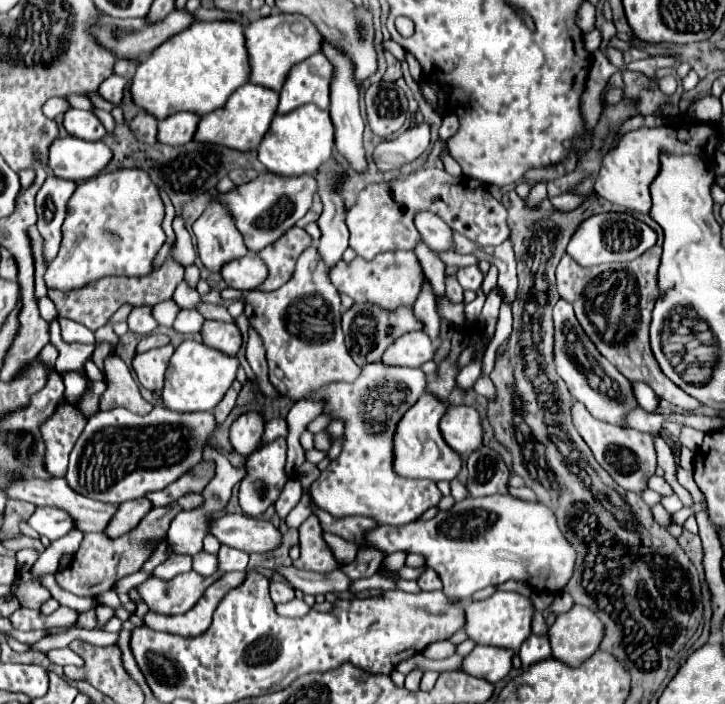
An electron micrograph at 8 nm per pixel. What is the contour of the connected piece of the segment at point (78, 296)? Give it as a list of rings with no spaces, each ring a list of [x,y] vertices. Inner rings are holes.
[[[167,258],[163,262],[163,266],[159,270],[155,270],[155,274],[149,274],[143,278],[125,278],[125,276],[101,278],[99,282],[93,282],[91,286],[85,286],[83,290],[75,290],[71,294],[63,294],[59,290],[57,292],[49,290],[49,298],[55,302],[59,316],[71,318],[71,320],[75,320],[75,322],[79,322],[95,332],[97,328],[107,324],[111,314],[117,312],[117,308],[121,308],[123,304],[153,306],[153,304],[159,304],[163,300],[173,298],[173,292],[181,280],[183,280],[183,266],[179,266],[175,260]]]

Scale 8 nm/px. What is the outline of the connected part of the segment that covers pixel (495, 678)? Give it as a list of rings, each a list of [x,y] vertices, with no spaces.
[[[475,646],[461,662],[459,670],[483,678],[487,682],[499,682],[511,670],[511,650],[493,646]]]

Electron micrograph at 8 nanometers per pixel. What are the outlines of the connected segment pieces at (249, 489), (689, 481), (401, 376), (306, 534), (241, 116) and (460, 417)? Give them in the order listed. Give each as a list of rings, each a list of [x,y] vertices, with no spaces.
[[[284,437],[263,444],[255,454],[247,458],[247,464],[245,464],[247,474],[239,484],[239,504],[247,516],[259,516],[271,504],[277,502],[283,486],[289,480],[289,474],[285,472],[285,460],[287,460],[287,443]]]
[[[677,468],[677,480],[679,480],[679,484],[683,486],[683,488],[687,488],[689,492],[691,492],[691,496],[693,496],[693,502],[705,502],[705,496],[701,494],[701,490],[699,490],[699,486],[693,482],[693,474],[689,472],[689,470],[685,470],[685,468]]]
[[[375,362],[375,364],[363,368],[357,382],[353,382],[353,384],[333,382],[331,386],[325,386],[323,390],[319,390],[319,394],[313,394],[313,398],[325,398],[327,400],[325,412],[333,414],[333,418],[343,418],[347,422],[343,452],[311,484],[311,498],[319,510],[327,510],[333,518],[371,516],[379,524],[403,526],[403,524],[409,524],[411,520],[417,520],[431,506],[437,506],[441,492],[437,490],[435,482],[399,478],[391,470],[391,434],[395,432],[395,422],[399,422],[399,418],[419,400],[419,396],[425,390],[425,384],[427,384],[427,376],[419,368],[383,366],[381,362]]]
[[[311,514],[299,528],[299,546],[301,556],[293,562],[299,570],[311,570],[319,574],[327,574],[335,569],[340,569],[340,564],[333,555],[329,544],[323,540],[323,530],[319,518]]]
[[[243,84],[229,96],[225,106],[221,106],[219,110],[213,110],[211,114],[201,116],[193,138],[197,142],[211,142],[211,144],[227,146],[227,148],[241,150],[241,152],[255,150],[259,146],[259,142],[263,140],[265,130],[271,124],[271,118],[275,116],[277,100],[279,100],[279,94],[273,90],[267,90],[267,88],[255,86],[255,84]]]
[[[451,406],[439,422],[443,440],[461,456],[475,452],[483,442],[483,428],[475,408]]]

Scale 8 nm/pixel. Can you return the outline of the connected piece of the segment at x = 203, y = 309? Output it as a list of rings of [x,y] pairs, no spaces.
[[[201,302],[197,310],[199,310],[205,318],[209,318],[209,320],[235,322],[235,318],[231,318],[231,316],[229,316],[229,312],[227,312],[227,308],[223,308],[223,306],[215,306],[215,304],[205,304],[205,302]]]

